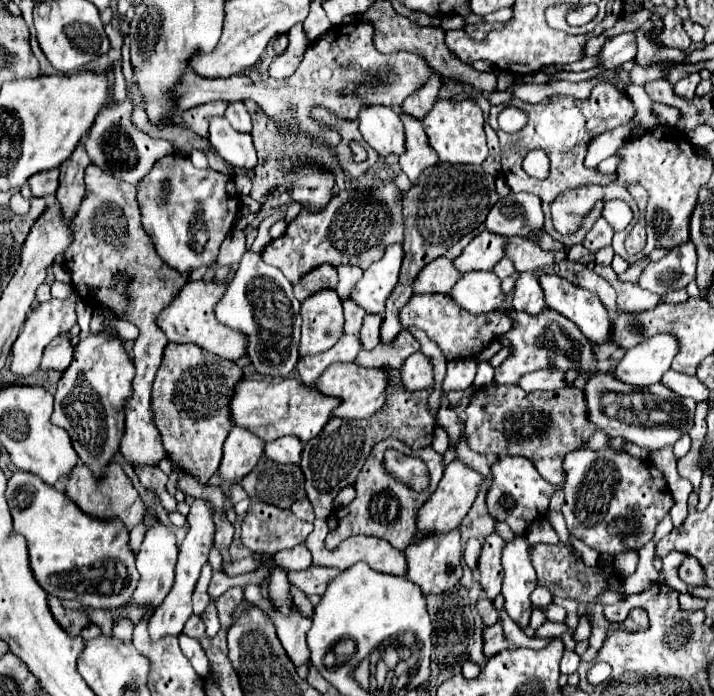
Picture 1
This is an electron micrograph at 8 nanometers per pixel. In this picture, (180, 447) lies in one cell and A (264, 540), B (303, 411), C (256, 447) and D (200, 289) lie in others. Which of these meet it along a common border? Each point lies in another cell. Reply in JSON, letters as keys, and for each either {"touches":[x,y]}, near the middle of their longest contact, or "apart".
{"A":"apart","B":{"touches":[233,398]},"C":{"touches":[222,448]},"D":{"touches":[204,349]}}

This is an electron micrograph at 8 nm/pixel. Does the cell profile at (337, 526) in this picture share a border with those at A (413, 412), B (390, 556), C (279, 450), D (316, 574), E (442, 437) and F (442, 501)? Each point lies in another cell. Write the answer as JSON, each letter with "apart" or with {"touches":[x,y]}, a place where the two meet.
{"A":{"touches":[383,439]},"B":{"touches":[355,535]},"C":"apart","D":"apart","E":{"touches":[436,450]},"F":{"touches":[426,500]}}

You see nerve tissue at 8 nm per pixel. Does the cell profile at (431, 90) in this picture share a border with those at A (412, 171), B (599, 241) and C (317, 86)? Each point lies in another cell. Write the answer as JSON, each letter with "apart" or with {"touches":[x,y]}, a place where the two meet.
{"A":{"touches":[410,114]},"B":"apart","C":{"touches":[414,91]}}

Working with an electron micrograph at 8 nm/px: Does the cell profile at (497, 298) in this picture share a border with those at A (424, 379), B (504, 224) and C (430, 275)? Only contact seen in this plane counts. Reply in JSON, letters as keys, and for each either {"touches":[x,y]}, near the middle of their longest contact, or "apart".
{"A":"apart","B":"apart","C":{"touches":[456,283]}}

